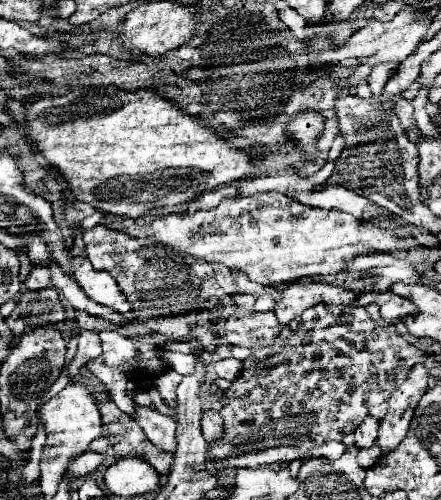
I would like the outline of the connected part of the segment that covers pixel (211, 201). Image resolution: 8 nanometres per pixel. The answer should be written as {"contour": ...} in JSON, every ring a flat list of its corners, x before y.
{"contour":[[216,190,216,192,204,192,204,194,200,194,196,200,192,200,192,202,188,204,186,214,194,214,194,212,198,212,198,210,214,208,214,206,218,206,218,202,220,202,222,198,224,198,224,192,222,192,222,190]]}

